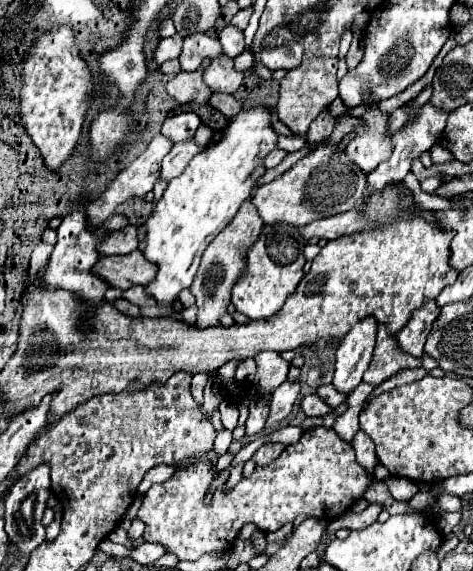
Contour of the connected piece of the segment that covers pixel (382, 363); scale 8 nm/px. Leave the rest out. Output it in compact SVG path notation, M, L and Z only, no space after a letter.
M379 325L377 329L377 343L375 343L375 351L373 351L373 359L363 375L365 383L371 385L381 385L385 379L389 379L391 375L395 375L399 369L405 367L421 367L422 359L405 355L395 337L387 335L385 325Z

